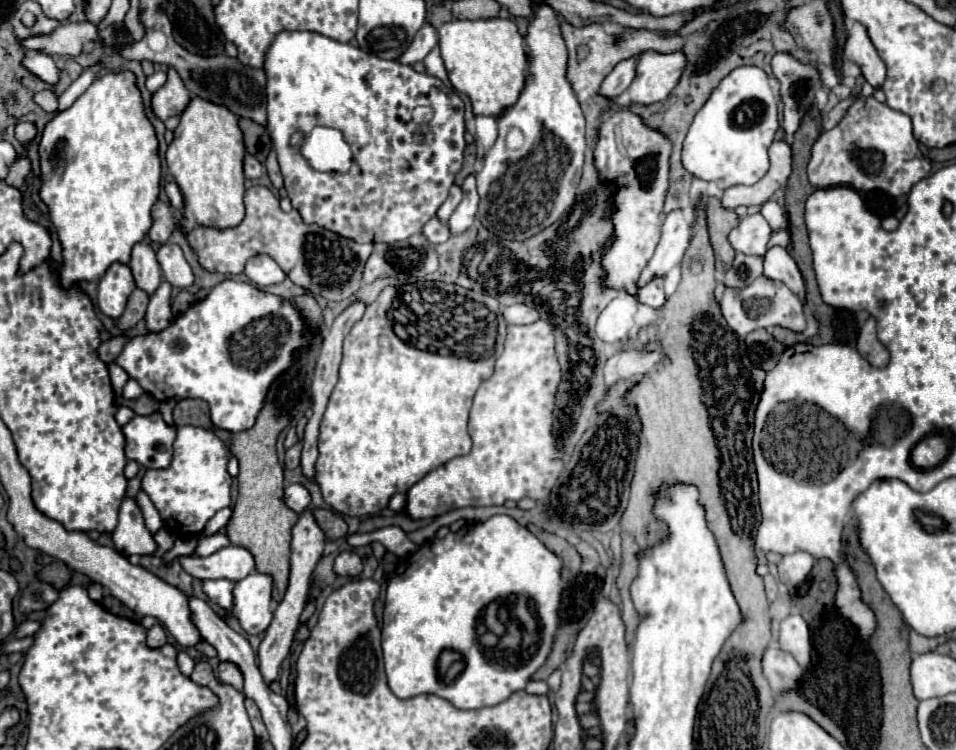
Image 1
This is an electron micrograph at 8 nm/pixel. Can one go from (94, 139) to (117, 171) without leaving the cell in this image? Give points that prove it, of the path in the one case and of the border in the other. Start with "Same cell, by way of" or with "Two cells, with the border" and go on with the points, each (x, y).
Same cell, by way of (109, 154)

